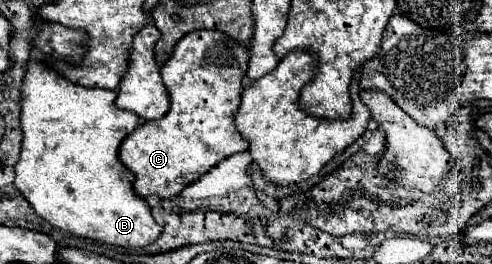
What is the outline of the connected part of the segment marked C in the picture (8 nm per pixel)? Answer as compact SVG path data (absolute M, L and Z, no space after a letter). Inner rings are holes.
M196 30L186 34L174 48L172 58L162 68L162 78L170 94L170 110L158 120L150 120L138 126L122 144L120 160L136 176L134 190L138 196L146 198L156 194L160 198L178 196L188 184L196 182L220 160L248 150L248 142L242 140L234 126L234 116L240 106L242 80L248 70L248 46L224 36L220 30Z

